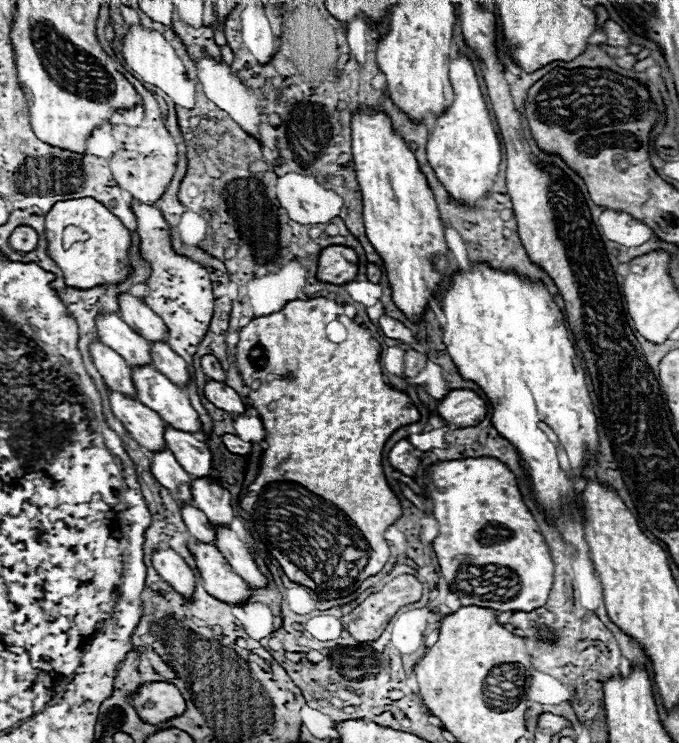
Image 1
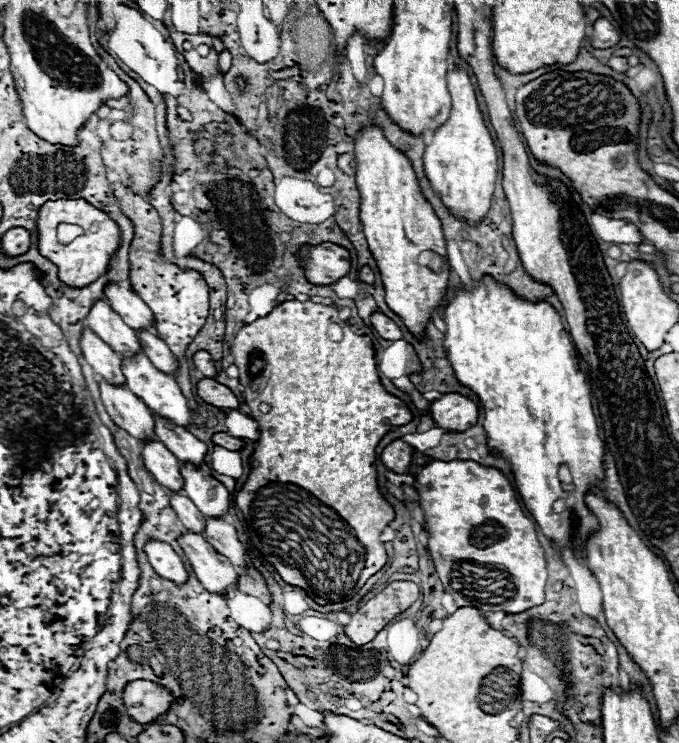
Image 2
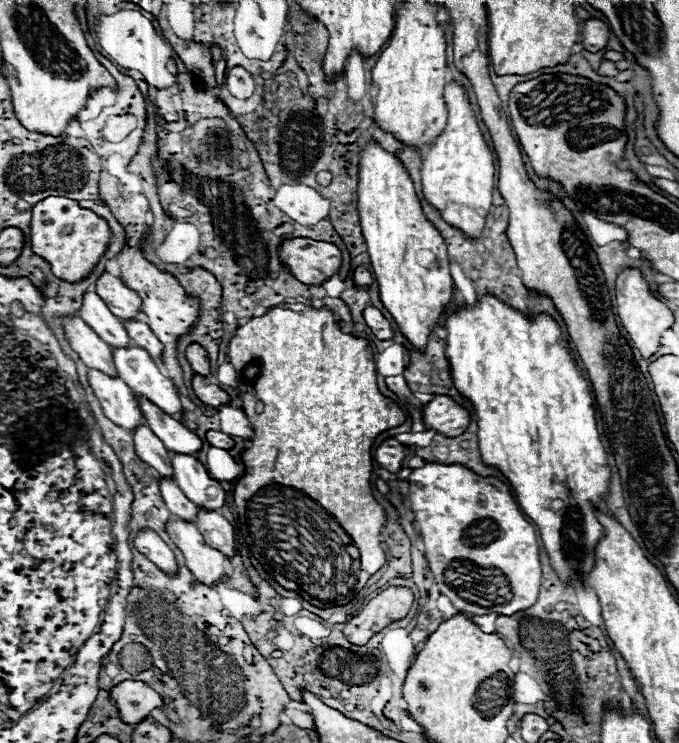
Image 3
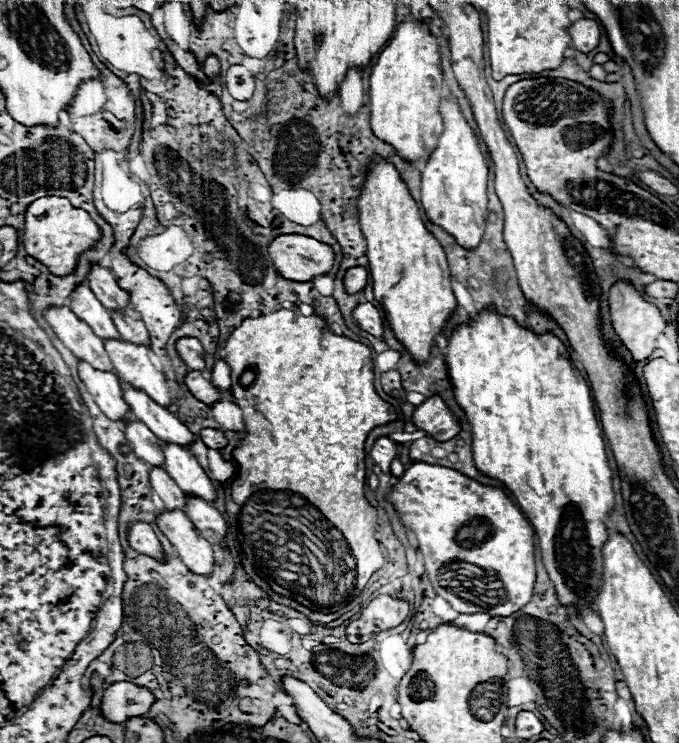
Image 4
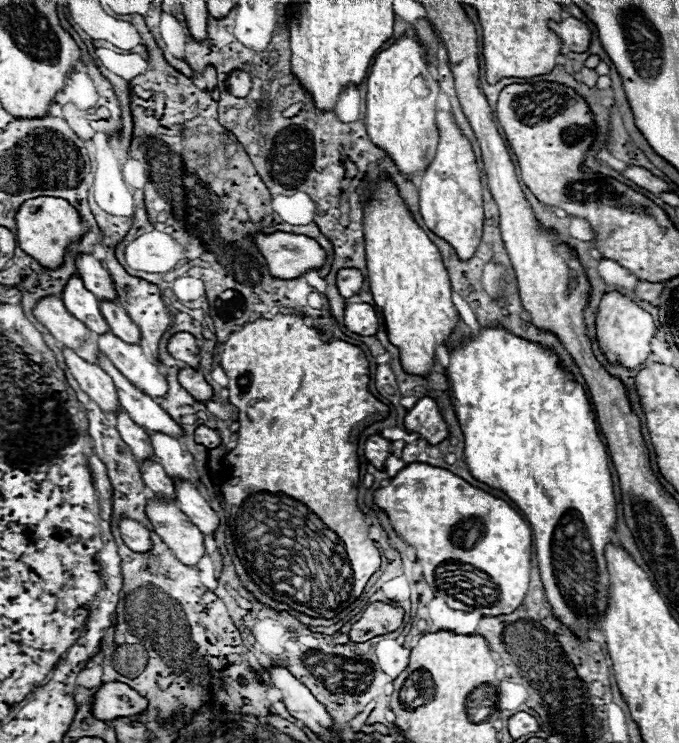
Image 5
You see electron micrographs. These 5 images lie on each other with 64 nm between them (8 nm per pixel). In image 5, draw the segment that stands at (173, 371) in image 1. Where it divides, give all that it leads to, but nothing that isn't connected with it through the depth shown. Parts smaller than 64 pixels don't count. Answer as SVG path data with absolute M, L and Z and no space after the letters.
M100 302L100 310L102 310L112 334L116 334L120 340L130 342L130 344L140 342L140 326L132 322L132 318L126 314L126 310L122 306L112 304L112 302Z

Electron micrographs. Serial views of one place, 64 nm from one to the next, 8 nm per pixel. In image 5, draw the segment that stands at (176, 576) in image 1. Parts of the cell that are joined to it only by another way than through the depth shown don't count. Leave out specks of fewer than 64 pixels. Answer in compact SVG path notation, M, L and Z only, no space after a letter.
M122 518L120 522L120 530L122 530L122 540L130 550L136 552L148 552L152 550L152 540L150 540L150 530L130 518Z

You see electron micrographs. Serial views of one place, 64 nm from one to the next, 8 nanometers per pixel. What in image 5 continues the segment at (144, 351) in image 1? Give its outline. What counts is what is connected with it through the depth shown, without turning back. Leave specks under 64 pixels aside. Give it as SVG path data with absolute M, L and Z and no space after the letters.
M80 278L68 280L68 286L64 288L62 302L64 302L64 306L68 306L68 312L74 318L80 318L80 322L84 322L98 336L110 332L110 326L100 312L96 296L84 288L84 282Z

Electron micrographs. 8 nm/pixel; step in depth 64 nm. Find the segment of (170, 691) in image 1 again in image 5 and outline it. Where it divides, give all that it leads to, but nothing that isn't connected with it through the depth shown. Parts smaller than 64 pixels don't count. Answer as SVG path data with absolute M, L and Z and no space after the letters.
M106 682L96 692L94 716L110 722L116 718L132 718L148 708L148 700L124 682Z

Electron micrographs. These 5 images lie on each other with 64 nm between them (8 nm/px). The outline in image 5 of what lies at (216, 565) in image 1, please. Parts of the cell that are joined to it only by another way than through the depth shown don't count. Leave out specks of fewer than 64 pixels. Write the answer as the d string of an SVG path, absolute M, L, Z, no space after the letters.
M156 498L154 502L148 502L148 518L152 522L152 530L168 544L176 558L186 566L196 568L200 558L206 554L204 534L188 522L180 508L174 502Z

